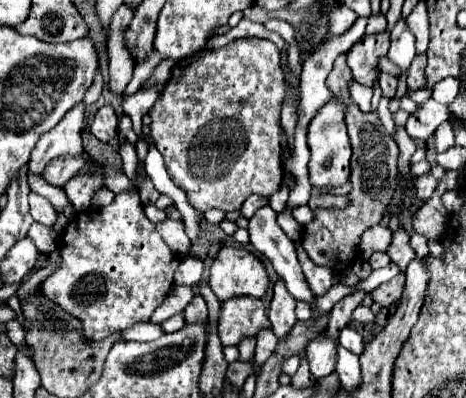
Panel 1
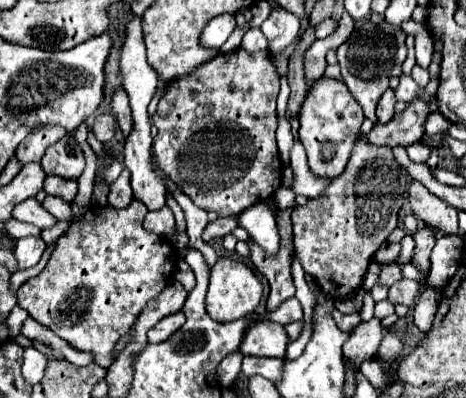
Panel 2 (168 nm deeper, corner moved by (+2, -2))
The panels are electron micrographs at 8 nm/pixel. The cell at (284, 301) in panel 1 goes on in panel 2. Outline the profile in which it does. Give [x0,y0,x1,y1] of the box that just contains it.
[247,199,295,311]

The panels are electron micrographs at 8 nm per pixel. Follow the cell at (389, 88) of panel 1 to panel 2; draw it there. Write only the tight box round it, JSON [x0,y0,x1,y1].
[377,89,397,125]

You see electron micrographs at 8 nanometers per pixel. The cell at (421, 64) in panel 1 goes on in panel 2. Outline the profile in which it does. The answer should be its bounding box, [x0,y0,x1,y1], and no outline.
[367,101,431,147]

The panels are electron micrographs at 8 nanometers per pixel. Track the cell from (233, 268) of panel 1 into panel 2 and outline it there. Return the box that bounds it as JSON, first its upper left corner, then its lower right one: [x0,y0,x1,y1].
[205,257,263,323]

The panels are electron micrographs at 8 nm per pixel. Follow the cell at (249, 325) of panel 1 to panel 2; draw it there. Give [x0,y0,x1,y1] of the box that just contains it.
[241,323,289,357]

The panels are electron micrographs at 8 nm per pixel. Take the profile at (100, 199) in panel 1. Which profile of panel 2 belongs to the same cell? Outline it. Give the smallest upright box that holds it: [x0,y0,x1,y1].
[41,135,85,179]

